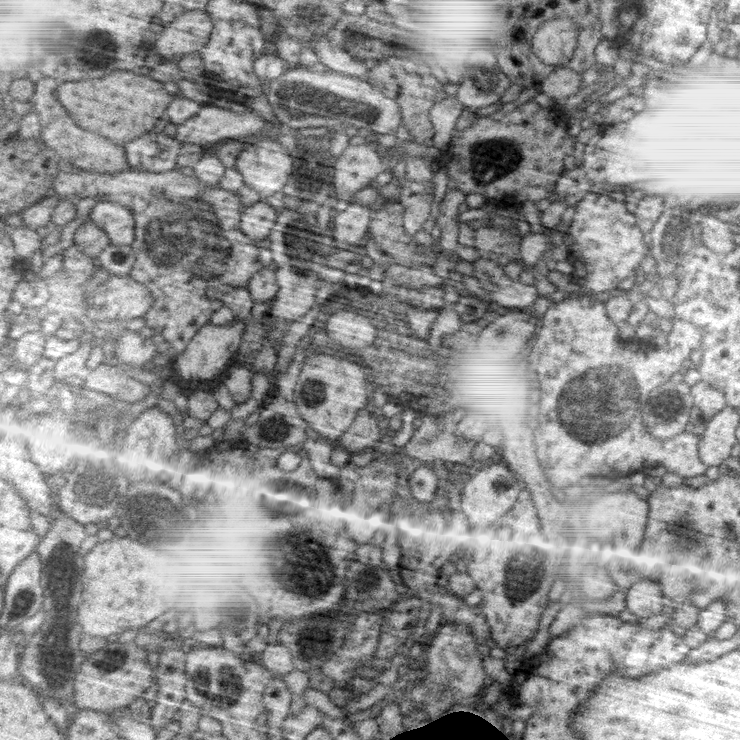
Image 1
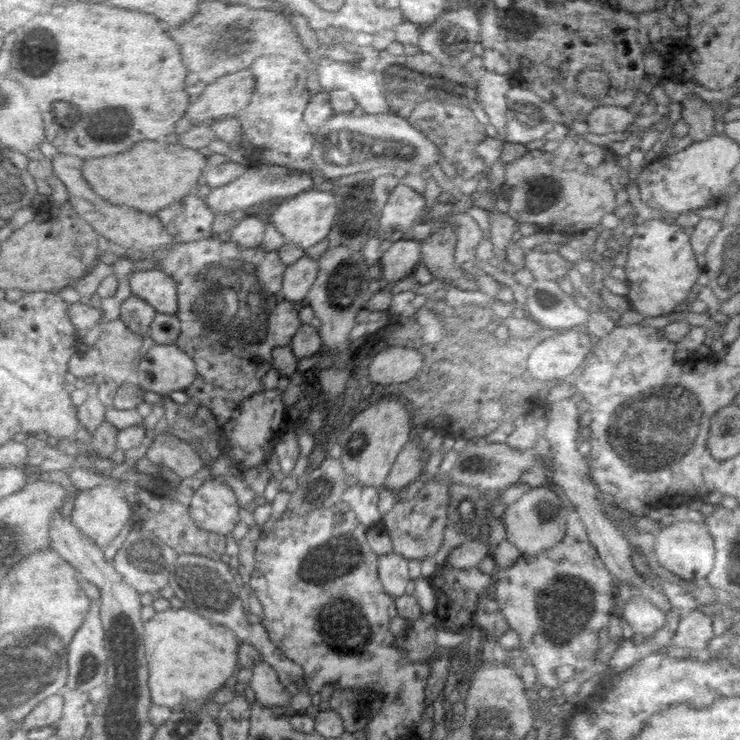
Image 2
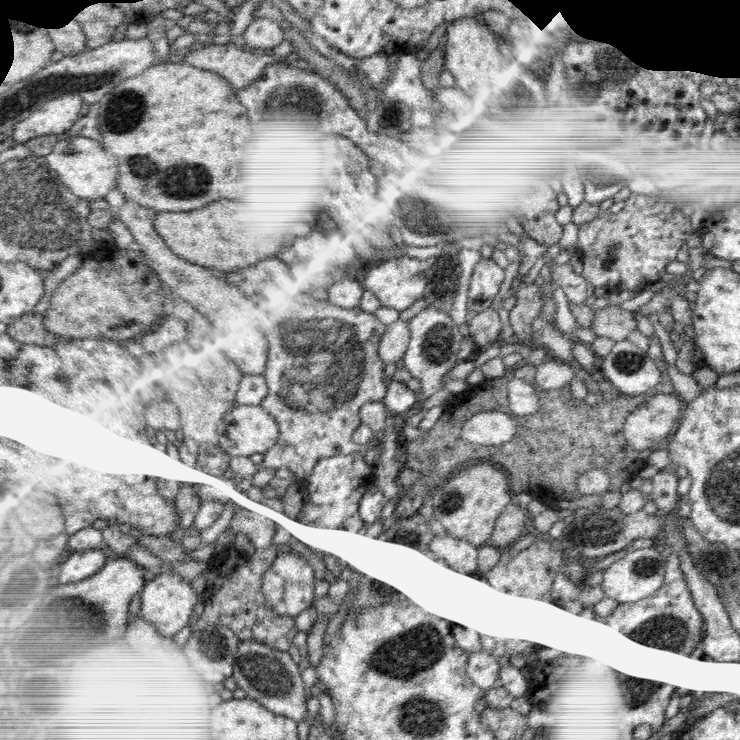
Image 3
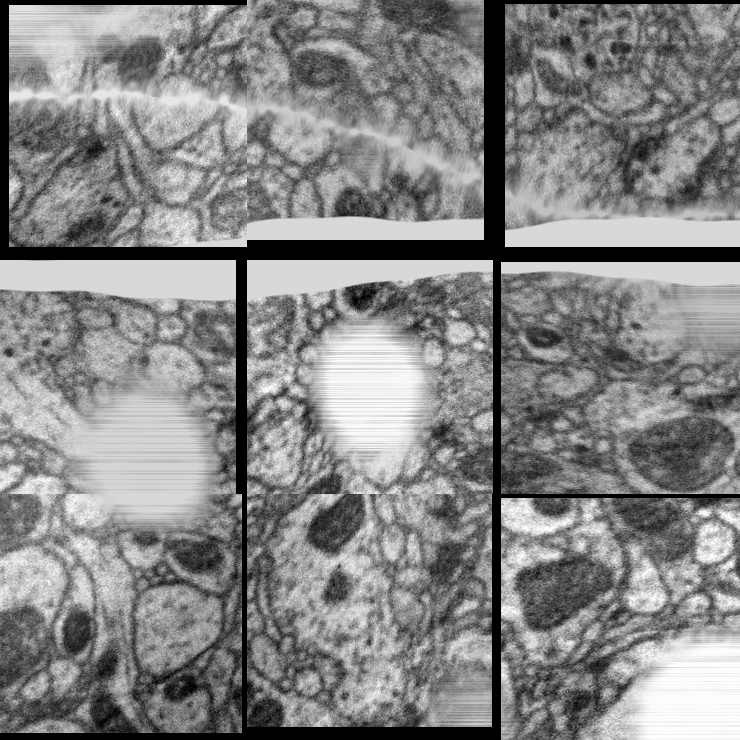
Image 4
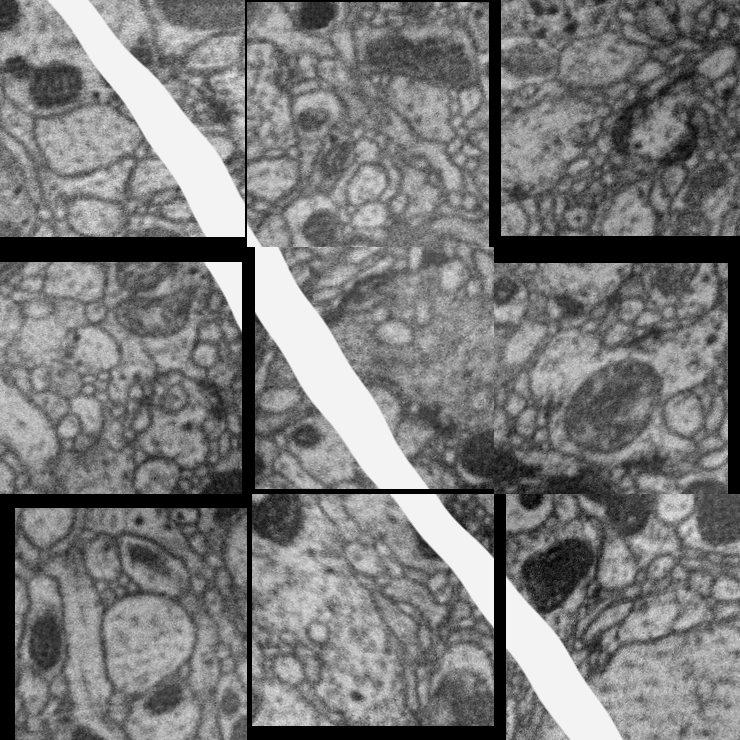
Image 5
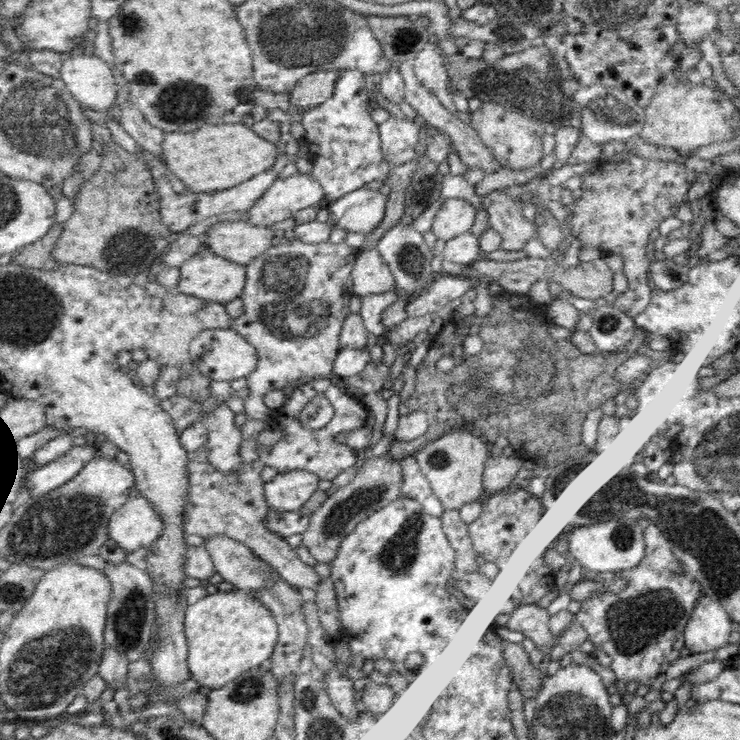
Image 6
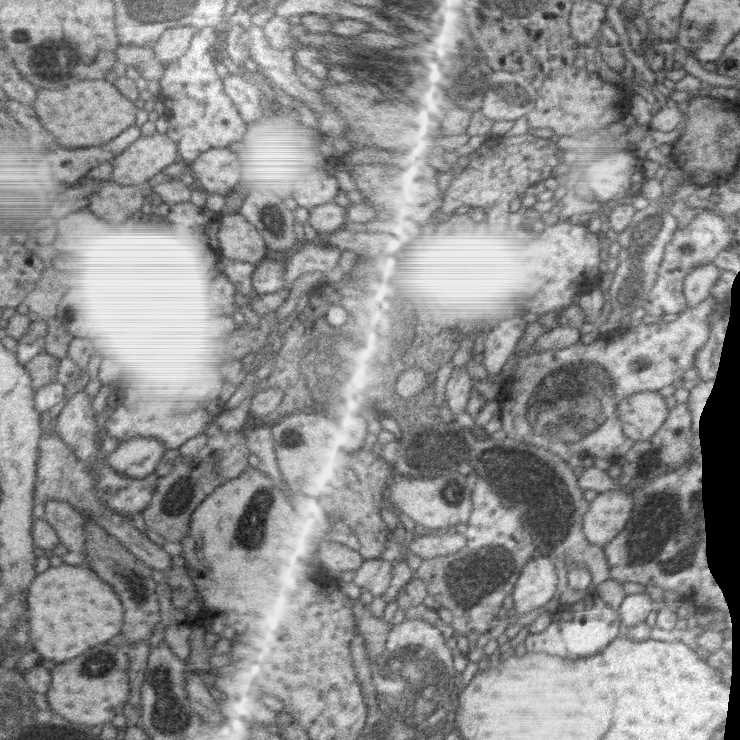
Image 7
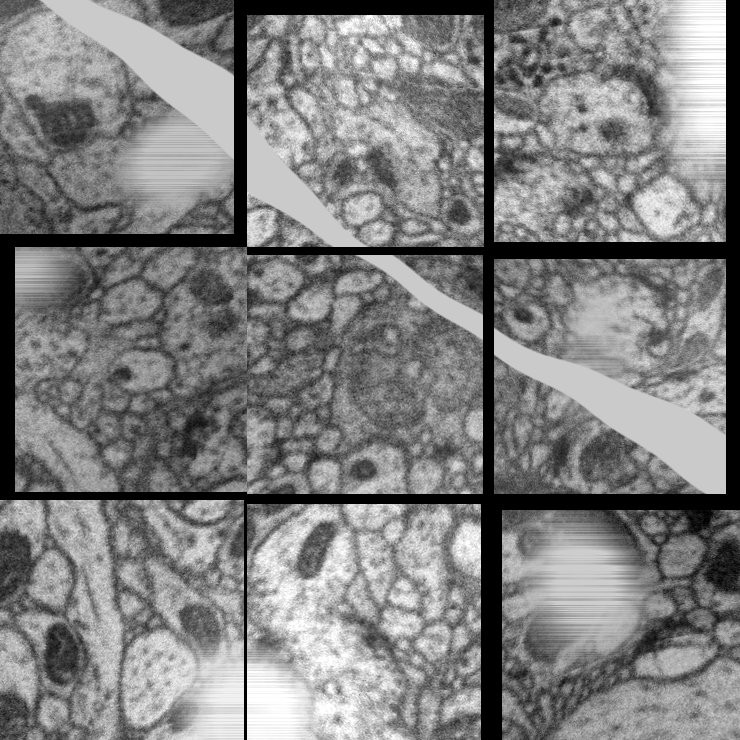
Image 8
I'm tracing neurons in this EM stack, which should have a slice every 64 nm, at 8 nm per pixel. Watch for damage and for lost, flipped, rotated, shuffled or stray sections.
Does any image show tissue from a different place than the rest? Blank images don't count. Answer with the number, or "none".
none

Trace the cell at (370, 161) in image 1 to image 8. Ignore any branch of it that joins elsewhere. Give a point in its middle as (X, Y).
(361, 209)

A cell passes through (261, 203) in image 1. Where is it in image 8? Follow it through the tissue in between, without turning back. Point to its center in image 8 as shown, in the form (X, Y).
(276, 280)

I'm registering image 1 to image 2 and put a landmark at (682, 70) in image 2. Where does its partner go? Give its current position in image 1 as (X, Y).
(639, 31)

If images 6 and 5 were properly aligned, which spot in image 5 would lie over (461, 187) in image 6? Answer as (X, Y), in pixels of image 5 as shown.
(371, 154)

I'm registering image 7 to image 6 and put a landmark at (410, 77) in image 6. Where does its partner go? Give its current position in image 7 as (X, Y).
(259, 38)

